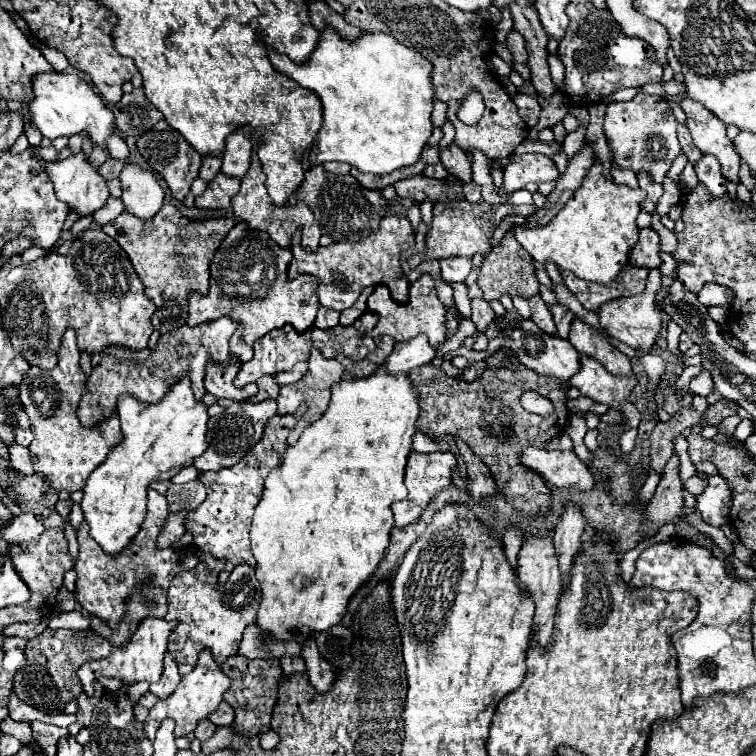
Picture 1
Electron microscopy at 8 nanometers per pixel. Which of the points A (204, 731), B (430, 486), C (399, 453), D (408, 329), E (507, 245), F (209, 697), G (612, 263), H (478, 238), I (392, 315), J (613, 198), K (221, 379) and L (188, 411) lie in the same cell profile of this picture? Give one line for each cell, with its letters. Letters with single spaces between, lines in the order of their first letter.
A
B
C
D I
E
F
G J
H
K
L

